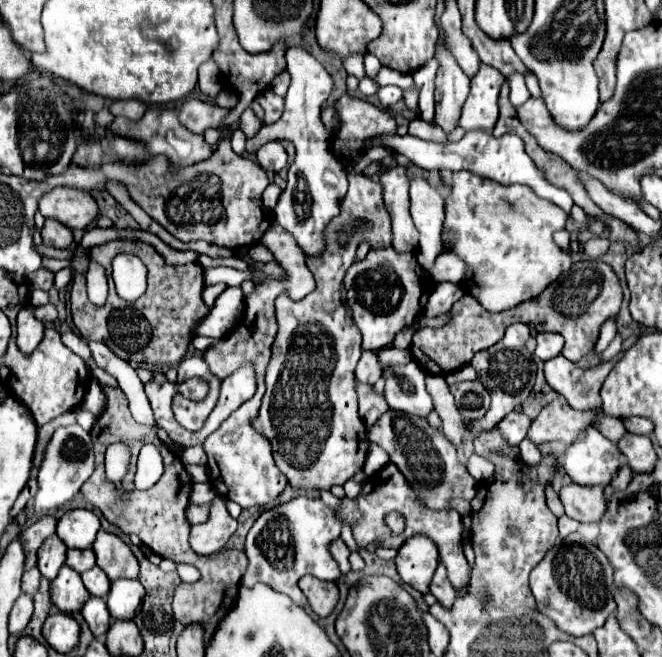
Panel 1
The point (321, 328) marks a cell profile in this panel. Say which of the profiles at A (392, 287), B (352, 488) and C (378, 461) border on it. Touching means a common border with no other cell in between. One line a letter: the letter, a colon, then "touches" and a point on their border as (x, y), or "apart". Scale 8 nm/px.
A: touches (351, 309)
B: touches (351, 477)
C: touches (366, 455)

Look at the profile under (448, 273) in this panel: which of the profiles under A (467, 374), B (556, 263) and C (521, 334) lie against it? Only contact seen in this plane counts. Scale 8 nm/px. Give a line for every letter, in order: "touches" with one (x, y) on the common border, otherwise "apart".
A: apart
B: touches (463, 260)
C: apart

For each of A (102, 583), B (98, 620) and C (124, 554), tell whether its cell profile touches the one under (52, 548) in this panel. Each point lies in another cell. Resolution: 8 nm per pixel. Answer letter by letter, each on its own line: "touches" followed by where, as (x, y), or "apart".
A: apart
B: apart
C: apart

